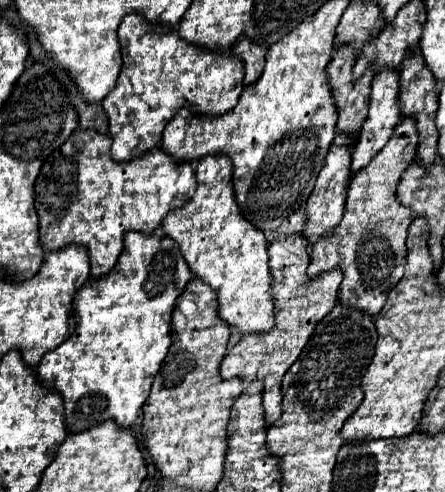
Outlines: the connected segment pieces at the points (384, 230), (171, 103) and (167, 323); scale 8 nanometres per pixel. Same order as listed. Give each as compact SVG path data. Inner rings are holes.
M402 118L394 128L392 140L388 140L388 144L384 146L384 152L380 152L380 156L376 156L372 164L356 172L356 176L352 178L344 218L336 226L336 232L332 232L328 240L318 240L312 246L308 276L318 276L334 266L340 266L344 272L344 280L340 284L340 300L372 316L382 310L388 292L400 282L400 276L404 276L406 236L414 212L396 200L396 186L402 172L408 168L408 164L412 164L416 156L416 144L416 120Z
M140 14L124 16L124 20L120 22L120 28L118 28L118 38L120 38L120 46L122 46L124 66L120 70L116 88L102 102L108 122L110 122L110 136L114 140L112 158L116 162L132 160L132 158L156 148L164 126L182 108L190 108L190 110L198 112L200 116L208 118L208 116L220 116L236 106L240 92L244 88L242 58L232 56L232 54L216 56L216 52L200 52L200 48L196 48L196 44L188 44L186 40L180 40L180 36L176 36L176 28L166 28L162 24L160 32L158 32L158 24L146 20Z
M130 230L124 234L124 250L112 272L100 280L86 280L76 292L74 334L56 350L48 352L38 364L38 378L42 384L58 390L64 398L68 432L88 430L108 418L116 420L120 426L132 426L136 422L138 410L146 402L154 376L172 342L172 310L176 298L184 292L190 278L192 272L172 238Z

